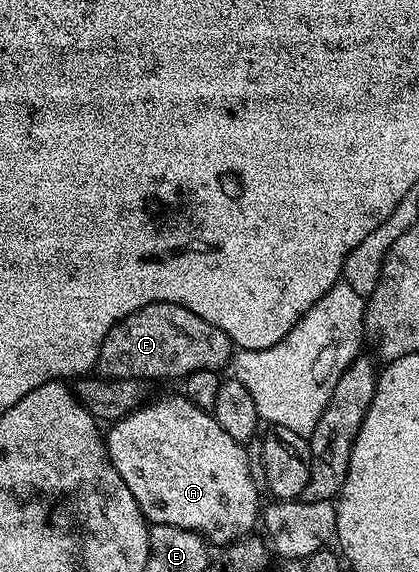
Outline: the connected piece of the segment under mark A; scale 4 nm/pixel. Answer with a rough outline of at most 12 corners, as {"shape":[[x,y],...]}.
{"shape":[[176,394],[105,432],[151,524],[211,542],[261,516],[244,445]]}

